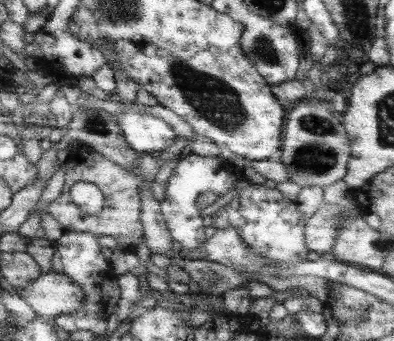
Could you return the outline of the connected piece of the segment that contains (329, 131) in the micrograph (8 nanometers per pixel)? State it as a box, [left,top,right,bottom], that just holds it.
[280,103,350,189]

